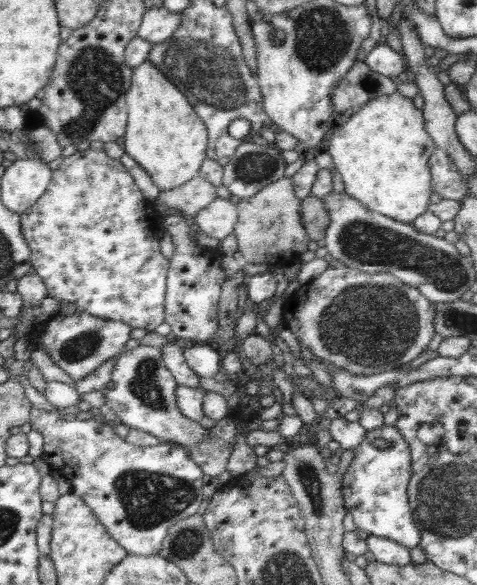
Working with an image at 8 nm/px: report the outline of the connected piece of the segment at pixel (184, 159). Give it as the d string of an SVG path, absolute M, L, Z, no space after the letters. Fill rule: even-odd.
M146 61L133 69L133 78L126 92L128 122L124 135L125 153L135 159L159 190L177 188L198 176L206 159L208 131L193 105L164 72Z

